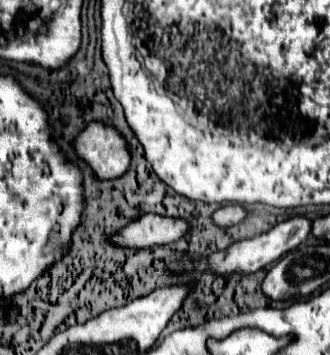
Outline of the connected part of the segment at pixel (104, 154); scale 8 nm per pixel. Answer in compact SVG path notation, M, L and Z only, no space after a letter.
M92 120L74 144L74 152L84 160L98 180L116 180L124 176L132 164L132 152L126 136L114 124Z

